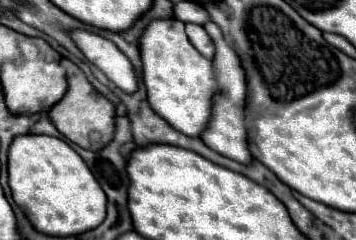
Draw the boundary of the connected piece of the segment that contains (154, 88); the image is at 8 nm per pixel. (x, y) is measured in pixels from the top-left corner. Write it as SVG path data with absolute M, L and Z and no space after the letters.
M178 19L150 21L138 39L138 47L150 107L176 131L198 137L208 123L212 91L216 85L212 75L212 61L200 57L200 53L190 45L184 33L184 23Z

